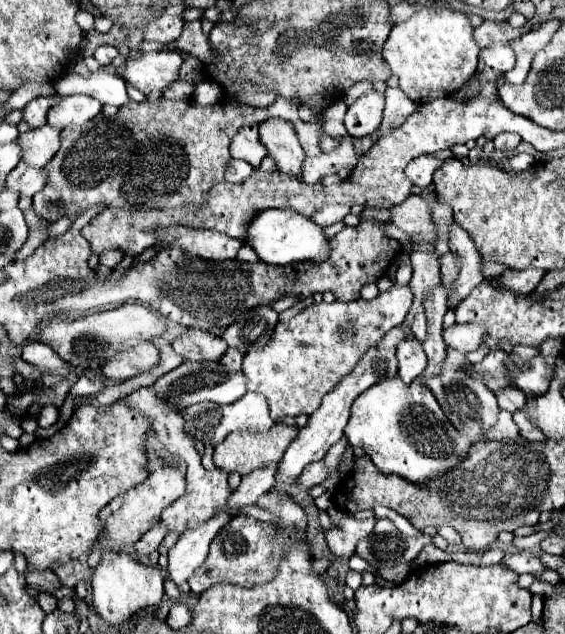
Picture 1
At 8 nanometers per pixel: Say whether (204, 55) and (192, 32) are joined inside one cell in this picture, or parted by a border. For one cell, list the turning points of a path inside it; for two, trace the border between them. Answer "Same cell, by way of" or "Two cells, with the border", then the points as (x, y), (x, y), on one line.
Same cell, by way of (202, 43)

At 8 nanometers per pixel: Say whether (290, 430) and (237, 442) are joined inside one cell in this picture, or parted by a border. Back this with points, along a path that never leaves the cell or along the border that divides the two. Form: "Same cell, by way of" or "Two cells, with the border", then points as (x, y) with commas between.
Same cell, by way of (263, 448)

